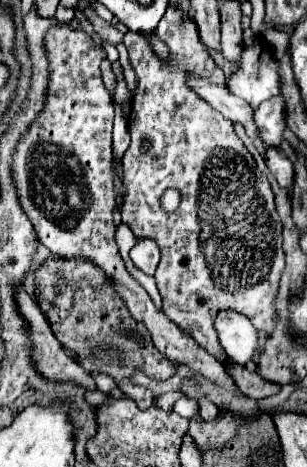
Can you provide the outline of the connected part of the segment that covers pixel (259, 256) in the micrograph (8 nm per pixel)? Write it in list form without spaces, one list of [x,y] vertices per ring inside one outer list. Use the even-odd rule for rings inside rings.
[[[126,34],[124,44],[128,48],[130,66],[138,78],[138,88],[132,98],[128,122],[132,144],[122,158],[126,186],[122,222],[128,224],[136,236],[154,238],[162,252],[154,278],[164,300],[164,314],[230,372],[232,368],[226,362],[226,352],[216,336],[218,332],[212,330],[214,314],[222,308],[232,308],[250,316],[250,320],[260,324],[260,328],[266,326],[266,318],[262,316],[276,316],[276,294],[284,272],[284,252],[282,224],[274,208],[274,194],[268,180],[264,180],[258,172],[252,154],[236,136],[232,122],[222,118],[218,110],[214,110],[208,102],[202,102],[202,98],[186,86],[182,70],[162,66],[162,62],[158,62],[158,54],[146,46],[146,38],[142,38],[142,34]],[[144,136],[152,140],[152,148],[146,152],[142,152]],[[170,186],[178,188],[182,194],[180,208],[174,214],[166,214],[160,208],[160,194]]]

